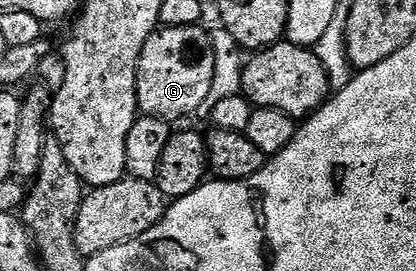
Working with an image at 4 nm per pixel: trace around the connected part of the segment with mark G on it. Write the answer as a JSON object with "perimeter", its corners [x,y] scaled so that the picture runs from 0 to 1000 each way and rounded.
{"perimeter":[[[493,100],[394,103],[363,125],[332,218],[332,391],[341,428],[373,428],[380,443],[421,450],[435,428],[457,428],[486,380],[505,365],[519,214],[512,199],[507,122]]]}

